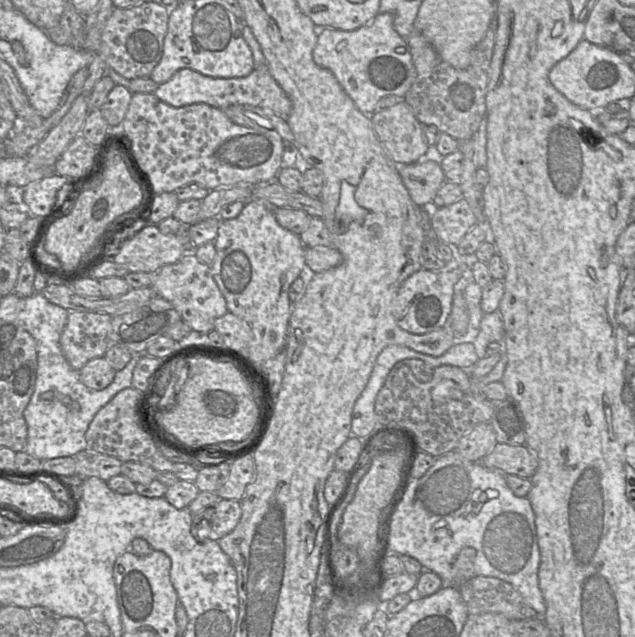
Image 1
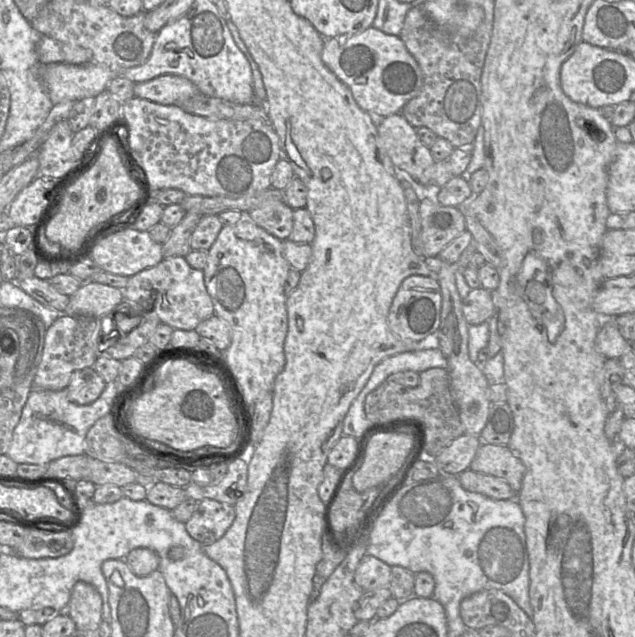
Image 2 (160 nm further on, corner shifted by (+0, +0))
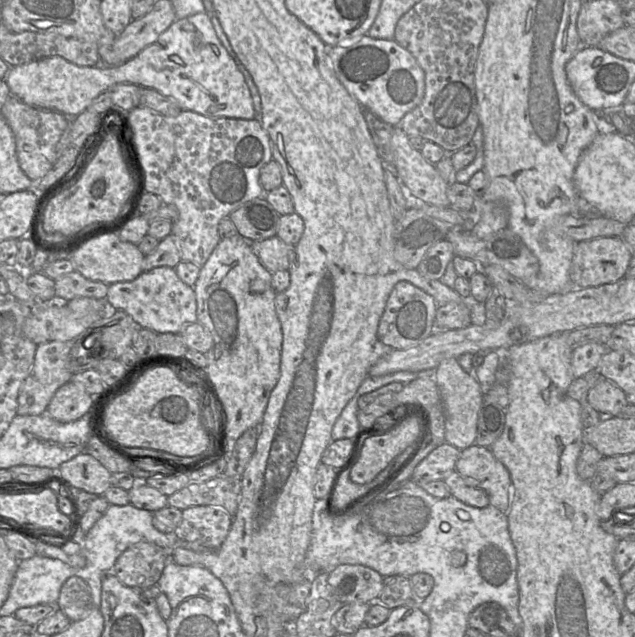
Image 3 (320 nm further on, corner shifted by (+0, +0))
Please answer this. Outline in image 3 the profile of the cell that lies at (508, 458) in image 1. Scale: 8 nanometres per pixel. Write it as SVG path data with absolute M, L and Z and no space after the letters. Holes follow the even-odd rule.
M471 445L461 451L455 470L474 479L489 497L490 506L507 513L511 505L513 484L507 468L488 447Z

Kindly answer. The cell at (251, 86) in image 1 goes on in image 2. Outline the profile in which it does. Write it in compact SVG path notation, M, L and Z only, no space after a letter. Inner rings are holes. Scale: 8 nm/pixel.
M169 74L134 85L134 97L166 106L180 105L198 93L197 87L187 78Z

